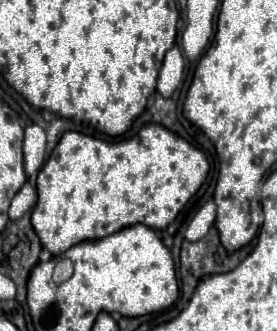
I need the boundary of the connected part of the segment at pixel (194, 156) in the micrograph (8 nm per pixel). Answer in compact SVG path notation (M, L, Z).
M145 124L135 136L123 138L119 142L107 142L81 132L65 132L45 166L39 170L36 180L39 200L33 208L31 222L41 244L53 256L63 254L67 248L83 240L97 240L137 222L163 230L175 220L187 200L201 188L207 172L207 156L161 124Z

